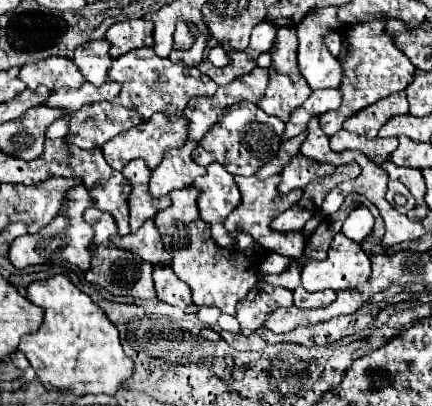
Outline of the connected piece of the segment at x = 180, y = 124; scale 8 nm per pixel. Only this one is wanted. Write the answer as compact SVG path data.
M153 114L147 122L139 124L139 126L133 126L131 130L123 132L123 134L117 134L113 140L105 142L103 146L103 154L105 154L105 160L109 160L109 164L115 168L115 170L121 170L127 162L135 160L135 158L141 158L149 164L149 168L155 168L157 164L161 164L161 158L163 158L163 152L169 150L169 148L179 148L181 142L185 142L187 138L187 118L179 116L179 118L167 118L163 114Z

